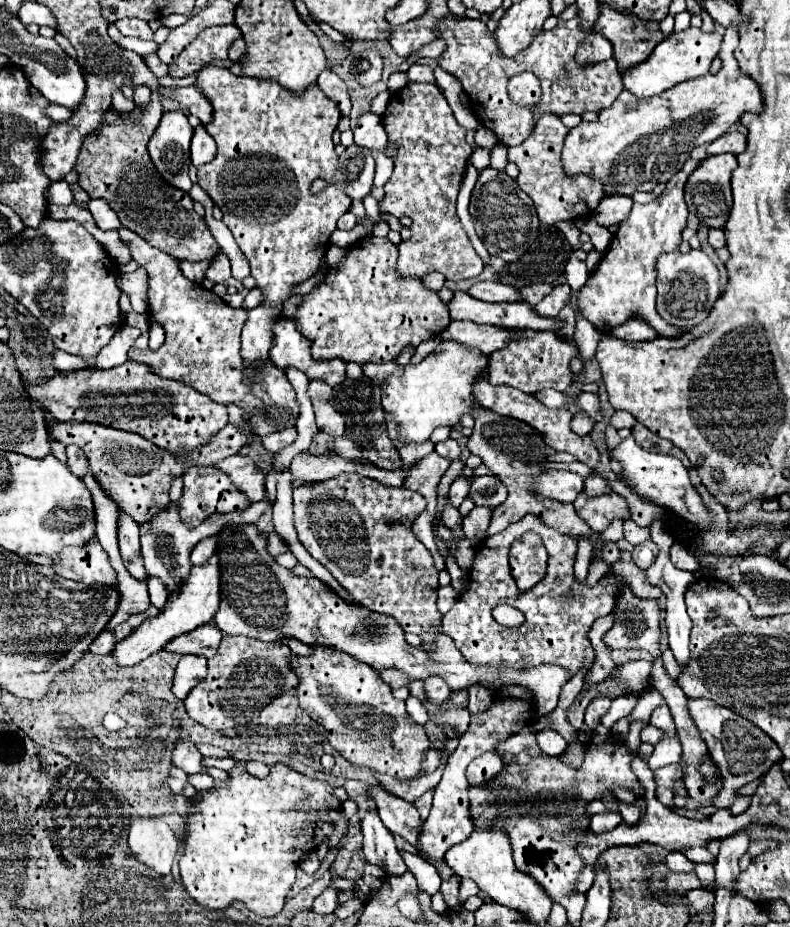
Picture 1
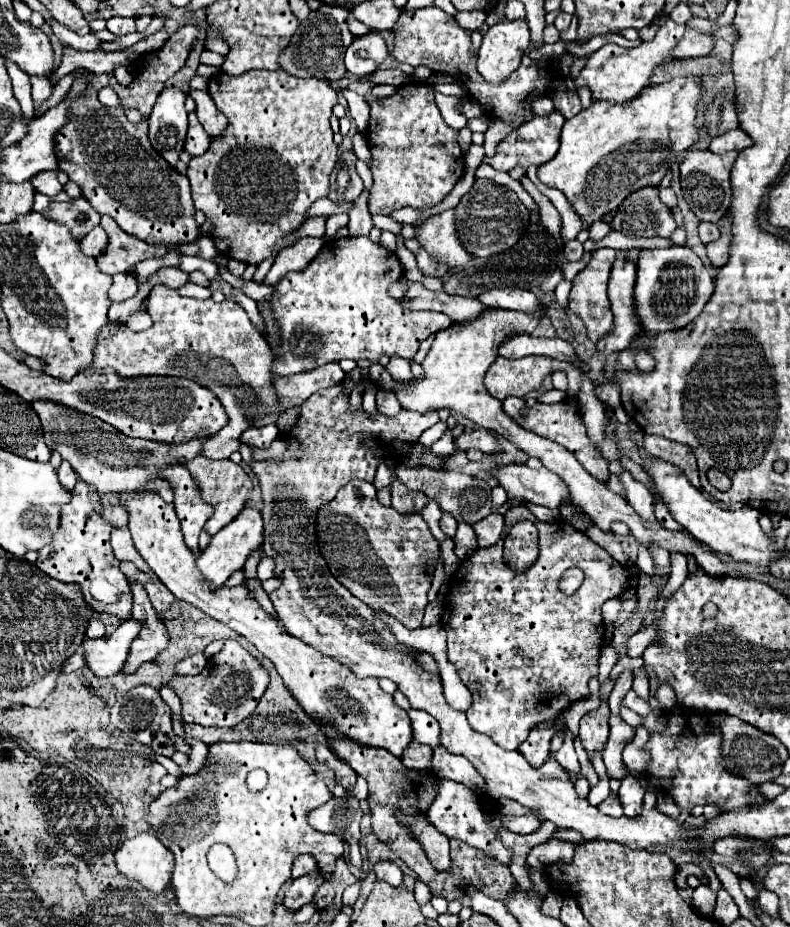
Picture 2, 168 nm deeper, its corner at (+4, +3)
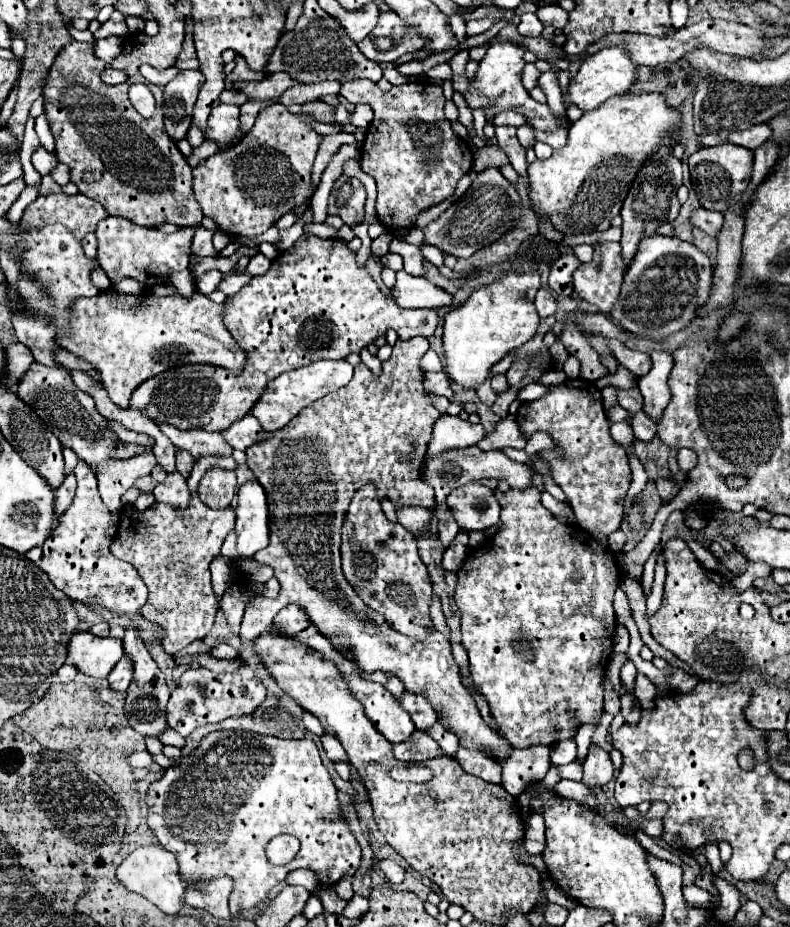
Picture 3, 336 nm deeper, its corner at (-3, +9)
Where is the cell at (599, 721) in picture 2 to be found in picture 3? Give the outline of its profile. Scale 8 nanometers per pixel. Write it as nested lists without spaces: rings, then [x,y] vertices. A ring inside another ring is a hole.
[[[590,744],[588,756],[582,768],[584,768],[584,784],[604,786],[614,776],[614,766],[612,766],[608,752],[596,744]]]

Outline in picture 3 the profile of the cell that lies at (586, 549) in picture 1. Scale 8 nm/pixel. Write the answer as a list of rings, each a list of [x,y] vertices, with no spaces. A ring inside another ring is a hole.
[[[616,530],[616,532],[612,532],[612,534],[608,536],[608,546],[610,546],[610,550],[612,550],[612,552],[620,552],[620,550],[622,550],[622,546],[626,544],[626,540],[628,540],[626,532]]]

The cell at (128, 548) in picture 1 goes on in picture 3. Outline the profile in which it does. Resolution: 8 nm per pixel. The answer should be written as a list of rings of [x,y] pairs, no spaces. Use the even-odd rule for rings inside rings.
[[[124,654],[108,676],[112,688],[114,690],[128,690],[128,686],[132,682],[132,672],[134,672],[134,662],[132,662],[130,654]]]

